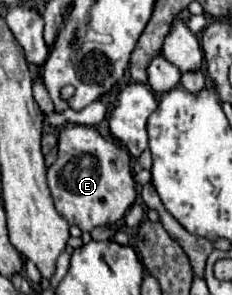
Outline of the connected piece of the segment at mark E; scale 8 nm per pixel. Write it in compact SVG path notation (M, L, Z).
M65 125L61 129L57 161L47 169L47 181L57 213L81 231L117 223L137 197L127 149L101 137L95 127L85 125Z

